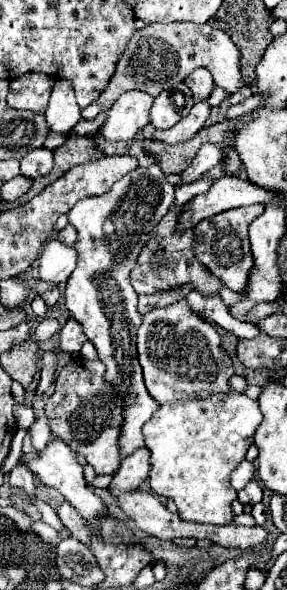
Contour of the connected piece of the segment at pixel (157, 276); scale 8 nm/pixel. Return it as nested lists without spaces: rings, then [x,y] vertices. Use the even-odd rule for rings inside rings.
[[[172,205],[168,209],[168,213],[164,215],[164,219],[160,219],[160,223],[156,225],[156,235],[152,235],[152,239],[148,243],[144,243],[136,267],[132,269],[132,287],[138,295],[154,295],[154,293],[164,293],[164,291],[172,291],[176,287],[184,287],[190,285],[194,291],[198,291],[204,297],[216,297],[220,293],[220,289],[224,287],[222,279],[216,279],[212,275],[210,269],[206,269],[194,255],[194,229],[182,229],[180,225],[180,217],[182,211],[186,211],[186,205]]]

